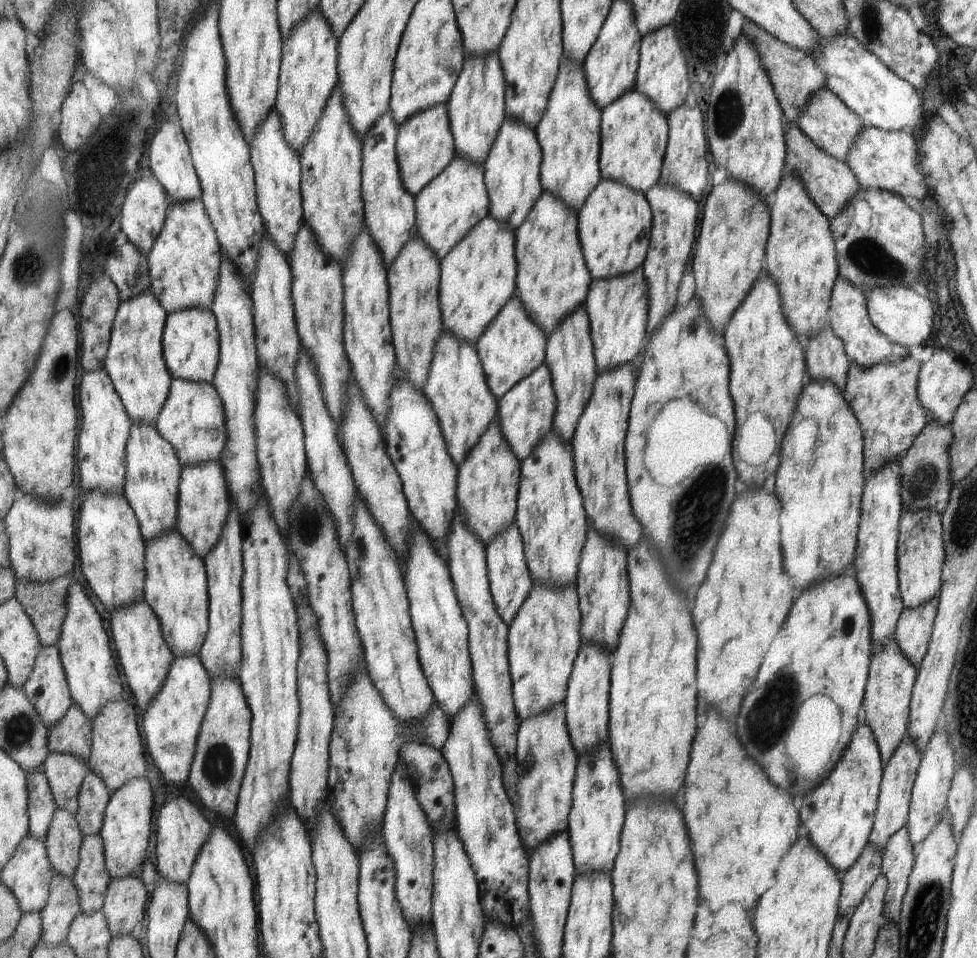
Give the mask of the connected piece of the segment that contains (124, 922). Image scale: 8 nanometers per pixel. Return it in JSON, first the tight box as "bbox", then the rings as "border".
{"bbox":[102,876,149,937],"border":[[[139,876],[113,879],[102,911],[115,937],[130,935],[145,918],[149,892]]]}

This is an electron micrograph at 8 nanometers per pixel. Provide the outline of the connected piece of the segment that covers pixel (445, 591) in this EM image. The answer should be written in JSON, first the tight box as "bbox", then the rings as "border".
{"bbox":[405,518,475,724],"border":[[[415,518],[410,537],[414,543],[406,555],[405,580],[410,615],[418,640],[418,655],[423,672],[434,690],[436,702],[442,706],[448,721],[453,724],[475,692],[474,669],[470,657],[470,628],[458,601],[450,565],[438,553],[434,541]]]}

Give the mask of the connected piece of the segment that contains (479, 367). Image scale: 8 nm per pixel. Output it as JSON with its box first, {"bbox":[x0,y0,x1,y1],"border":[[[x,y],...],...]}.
{"bbox":[423,330,499,468],"border":[[[445,330],[443,334],[437,343],[431,372],[423,392],[438,414],[447,448],[459,468],[489,430],[491,423],[495,422],[499,400],[491,392],[477,344],[464,343],[454,333],[447,333]]]}

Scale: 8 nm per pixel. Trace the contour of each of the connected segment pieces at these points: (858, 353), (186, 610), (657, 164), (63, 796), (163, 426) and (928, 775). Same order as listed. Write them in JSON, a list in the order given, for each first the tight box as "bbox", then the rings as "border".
[{"bbox":[827,276,909,369],"border":[[[841,276],[835,279],[828,303],[827,326],[830,327],[836,337],[839,337],[846,357],[849,362],[855,363],[857,368],[868,369],[888,361],[901,361],[909,356],[909,351],[905,347],[890,343],[871,324],[867,316],[866,300],[863,293],[848,280]]]},{"bbox":[145,530,210,657],"border":[[[178,530],[146,543],[145,600],[161,621],[176,657],[199,655],[210,631],[210,588],[206,564]]]},{"bbox":[602,86,669,194],"border":[[[634,86],[602,112],[602,178],[622,182],[646,194],[660,182],[669,136],[668,117],[650,97]]]},{"bbox":[43,753,90,814],"border":[[[53,753],[43,764],[43,771],[50,782],[59,809],[73,814],[79,810],[79,795],[90,767],[81,757]]]},{"bbox":[157,378,227,467],"border":[[[174,378],[157,427],[163,438],[174,445],[175,452],[184,466],[195,467],[205,462],[219,461],[227,446],[226,408],[218,389],[209,383]]]},{"bbox":[906,728,955,852],"border":[[[939,728],[935,730],[935,733],[933,733],[930,736],[930,739],[927,741],[927,744],[925,745],[924,751],[922,752],[922,755],[920,756],[920,763],[918,764],[916,775],[910,790],[910,801],[908,802],[908,813],[906,816],[906,831],[908,834],[908,839],[910,840],[910,843],[913,845],[913,852],[914,852],[914,846],[918,845],[919,842],[921,842],[927,835],[928,832],[943,818],[946,808],[946,796],[949,790],[949,787],[951,786],[951,779],[954,775],[953,770],[955,770],[955,763],[954,760],[954,754],[953,750],[950,748],[948,742],[947,742],[947,736],[944,732],[944,730],[941,730]]]}]

